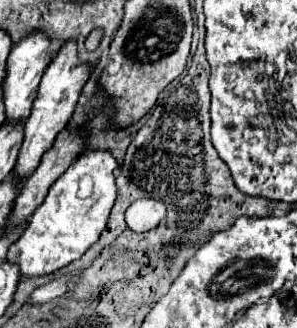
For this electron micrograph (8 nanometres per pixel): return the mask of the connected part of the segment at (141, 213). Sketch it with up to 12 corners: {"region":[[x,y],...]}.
{"region":[[138,199],[126,211],[126,223],[136,233],[158,227],[166,205]]}

